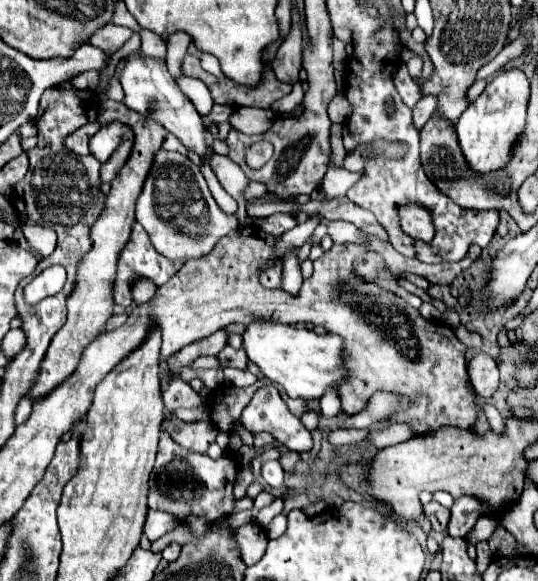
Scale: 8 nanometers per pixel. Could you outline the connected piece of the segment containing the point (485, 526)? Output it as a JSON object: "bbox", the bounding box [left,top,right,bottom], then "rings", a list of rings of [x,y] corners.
{"bbox":[468,516,498,544],"rings":[[[482,516],[476,522],[474,530],[468,534],[468,542],[476,544],[478,540],[488,540],[488,536],[492,536],[492,532],[496,530],[496,524],[498,524],[498,520],[494,516]]]}

